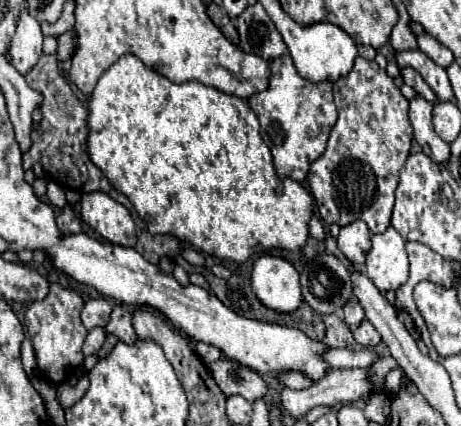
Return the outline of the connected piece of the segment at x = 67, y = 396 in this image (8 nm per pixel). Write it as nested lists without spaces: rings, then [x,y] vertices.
[[[87,374],[79,379],[79,383],[75,387],[71,387],[69,383],[61,383],[59,389],[57,389],[57,401],[61,403],[61,407],[69,409],[69,407],[73,407],[73,403],[77,403],[77,399],[81,399],[81,395],[85,395],[87,387],[89,387]]]

